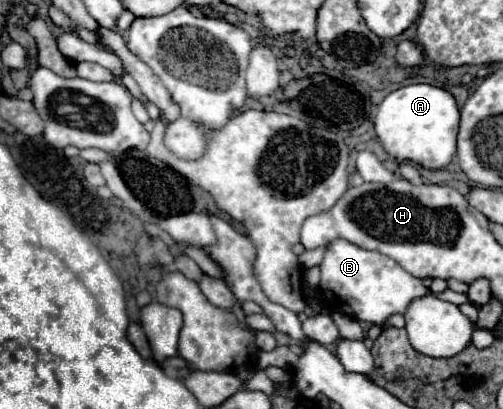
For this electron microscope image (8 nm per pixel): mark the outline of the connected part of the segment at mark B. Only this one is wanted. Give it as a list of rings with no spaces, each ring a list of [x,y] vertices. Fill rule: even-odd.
[[[332,240],[326,246],[324,260],[320,264],[320,286],[326,294],[328,300],[338,304],[342,312],[352,314],[360,322],[376,324],[382,326],[386,320],[394,314],[404,314],[408,310],[408,304],[420,296],[438,296],[440,300],[452,302],[452,304],[462,304],[468,302],[464,294],[458,294],[454,290],[444,290],[440,294],[434,294],[424,282],[406,270],[402,270],[392,258],[380,254],[380,252],[368,252],[348,240]]]

